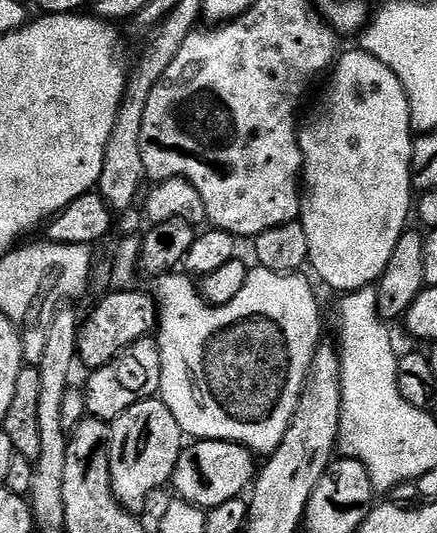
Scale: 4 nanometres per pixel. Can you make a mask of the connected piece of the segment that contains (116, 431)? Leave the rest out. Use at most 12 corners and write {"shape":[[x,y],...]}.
{"shape":[[158,397],[111,423],[113,496],[170,483],[185,435]]}

